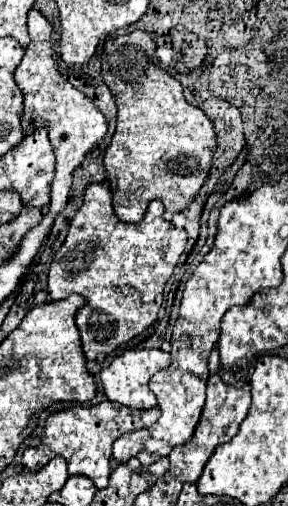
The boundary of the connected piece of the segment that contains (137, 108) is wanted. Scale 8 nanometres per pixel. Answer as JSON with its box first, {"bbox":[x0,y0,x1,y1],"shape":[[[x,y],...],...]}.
{"bbox":[102,30,216,222],"shape":[[[134,30],[108,38],[102,52],[102,78],[112,90],[118,104],[118,124],[110,146],[104,152],[104,168],[112,190],[114,212],[122,222],[138,222],[146,214],[152,200],[162,200],[166,208],[166,220],[182,212],[198,196],[216,150],[216,132],[210,118],[196,106],[188,104],[182,94],[182,84],[170,76],[156,58],[156,42],[152,34]]]}

